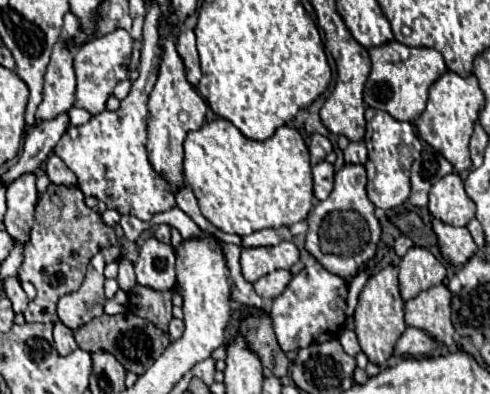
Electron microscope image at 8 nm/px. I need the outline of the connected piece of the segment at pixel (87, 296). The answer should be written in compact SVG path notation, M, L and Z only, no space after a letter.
M99 252L87 266L87 276L81 288L73 294L67 294L59 300L57 314L59 320L71 328L77 330L79 326L87 324L95 316L103 314L103 304L105 304L105 294L103 294L103 268L105 268L105 256Z

